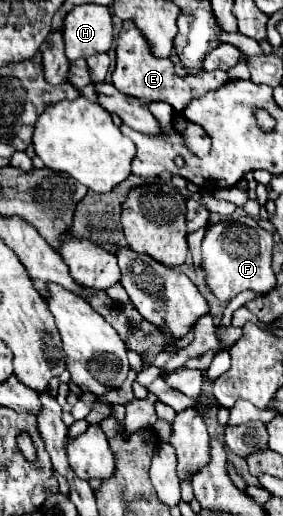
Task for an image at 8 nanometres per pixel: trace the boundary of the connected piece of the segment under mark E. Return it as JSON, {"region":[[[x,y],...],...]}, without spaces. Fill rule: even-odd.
{"region":[[[125,20],[123,28],[117,36],[117,66],[113,70],[113,84],[117,90],[123,94],[135,96],[143,102],[153,102],[153,100],[163,100],[169,102],[177,112],[185,110],[191,100],[205,96],[211,90],[217,90],[219,86],[229,82],[229,74],[223,70],[199,70],[191,76],[179,78],[175,74],[175,64],[169,58],[157,58],[151,50],[151,42],[143,38],[143,32],[135,26],[133,20]]]}

